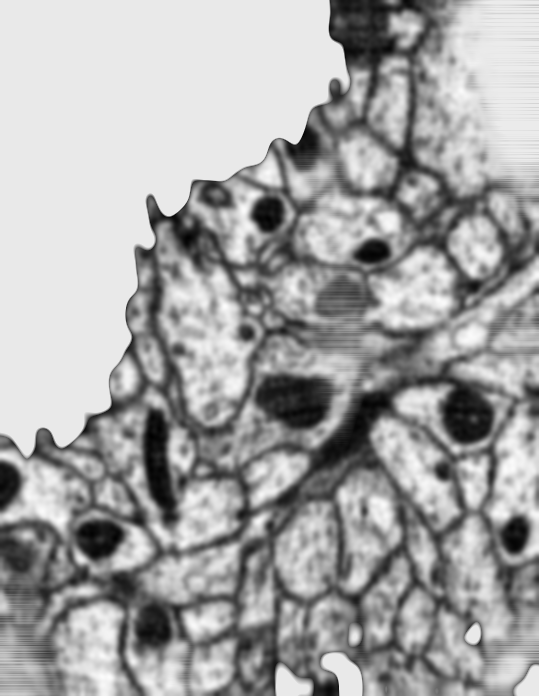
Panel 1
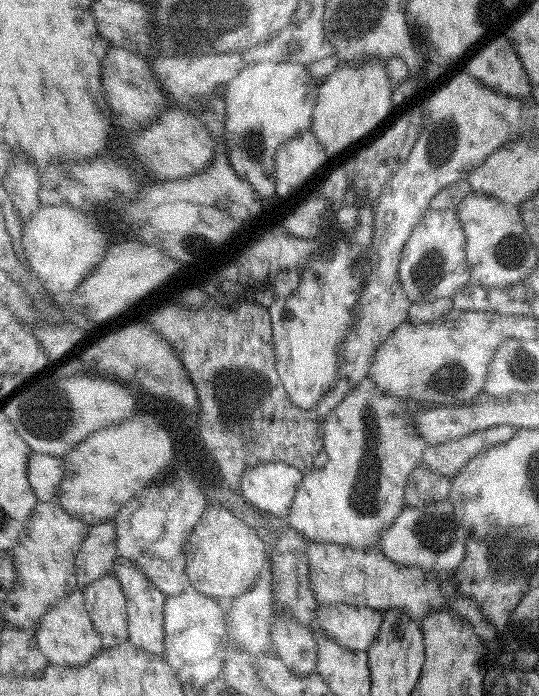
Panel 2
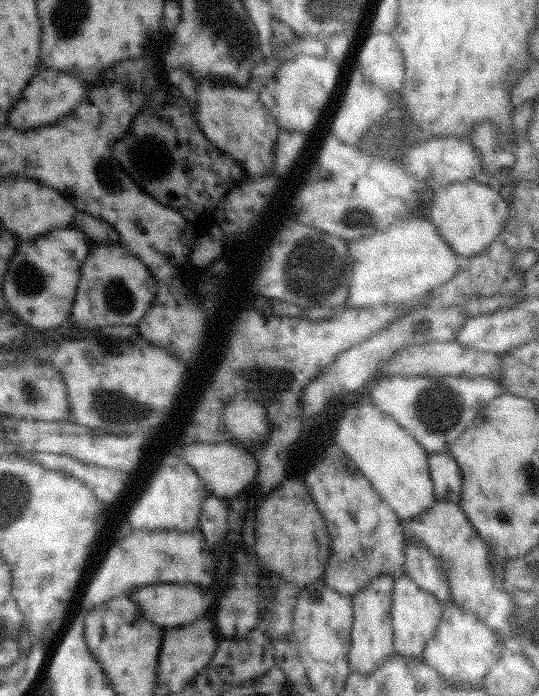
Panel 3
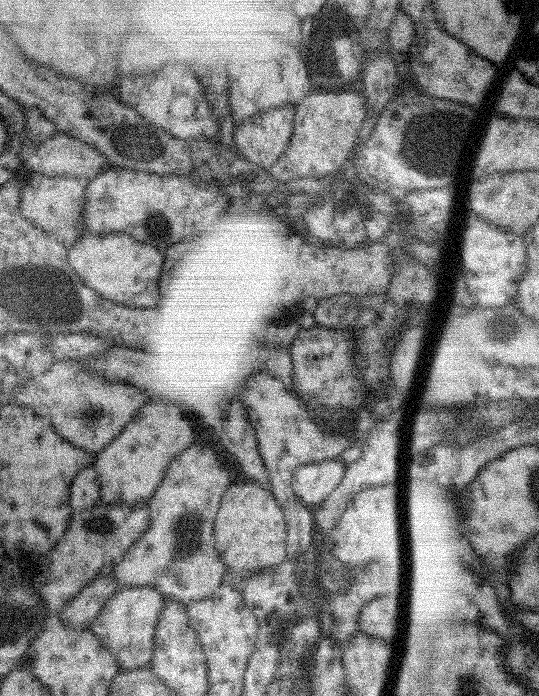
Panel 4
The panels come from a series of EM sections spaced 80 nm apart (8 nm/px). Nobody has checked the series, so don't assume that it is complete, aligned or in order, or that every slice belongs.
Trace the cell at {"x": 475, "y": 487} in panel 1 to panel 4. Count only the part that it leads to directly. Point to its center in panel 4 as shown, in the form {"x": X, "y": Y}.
{"x": 86, "y": 491}

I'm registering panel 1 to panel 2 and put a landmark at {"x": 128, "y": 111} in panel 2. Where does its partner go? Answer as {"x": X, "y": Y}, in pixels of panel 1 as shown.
{"x": 397, "y": 116}

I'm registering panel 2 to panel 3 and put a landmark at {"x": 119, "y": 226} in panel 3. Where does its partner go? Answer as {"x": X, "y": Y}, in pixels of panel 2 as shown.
{"x": 431, "y": 194}

